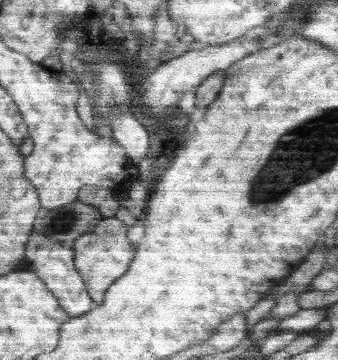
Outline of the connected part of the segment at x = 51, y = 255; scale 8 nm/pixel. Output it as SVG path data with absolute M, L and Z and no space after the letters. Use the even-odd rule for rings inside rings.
M35 224L33 231L30 232L29 243L26 244L24 258L20 260L20 266L18 266L17 271L32 271L31 273L34 273L34 276L40 279L48 290L54 293L54 297L58 299L58 303L60 303L62 309L70 315L70 318L78 317L94 309L94 307L96 307L96 302L90 297L90 294L88 294L86 285L80 278L76 266L74 266L74 248L70 247L70 245L63 245L62 242L58 242L58 240L52 240L52 238L44 236L44 234L38 232L36 228L37 225Z

